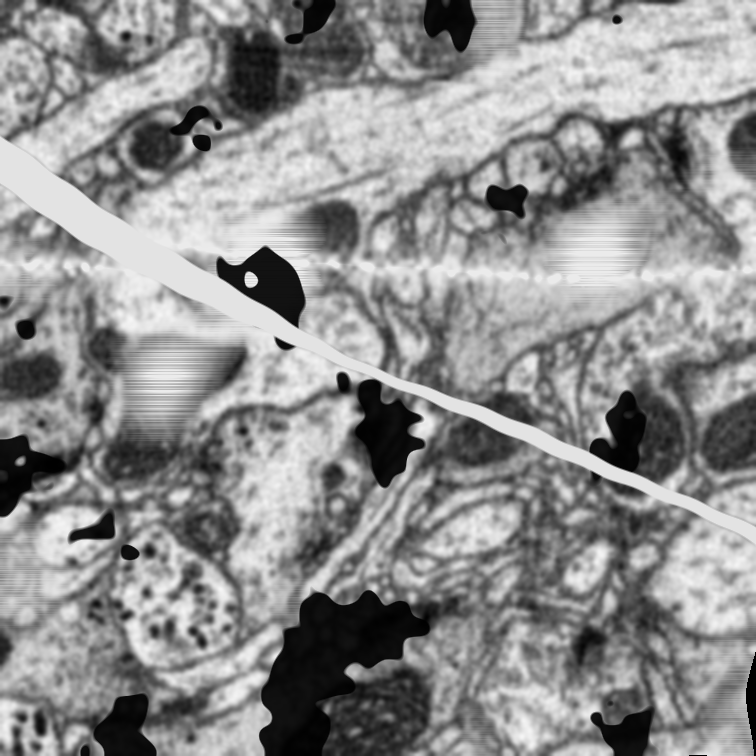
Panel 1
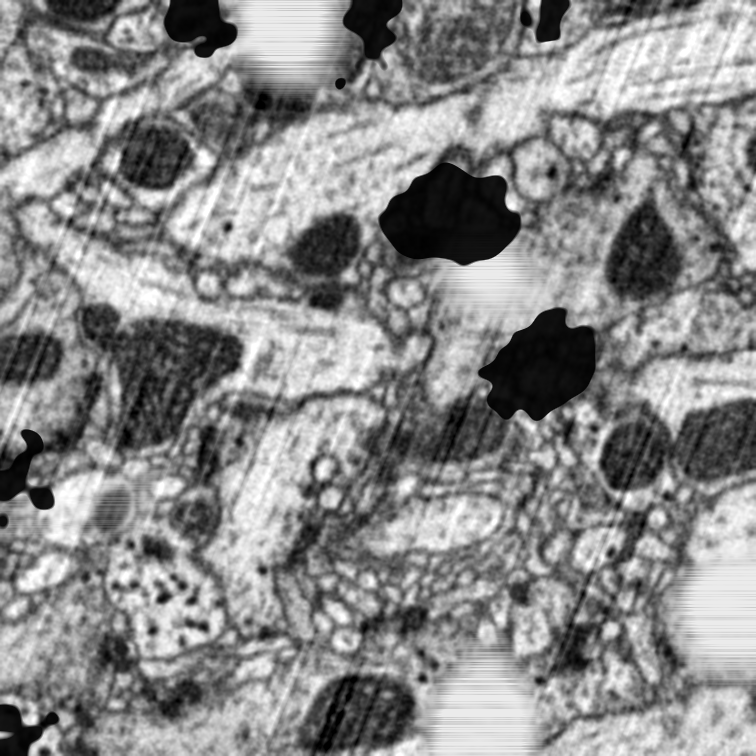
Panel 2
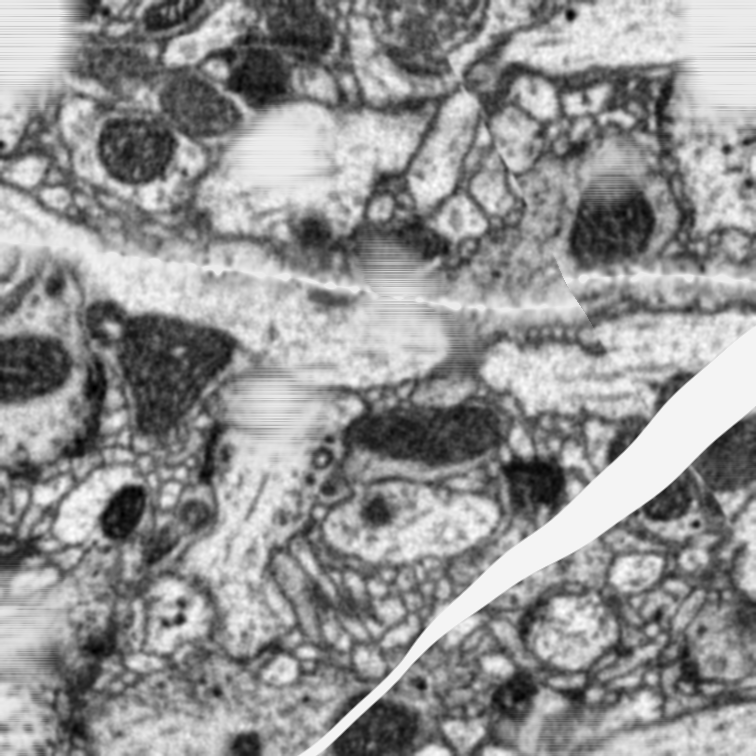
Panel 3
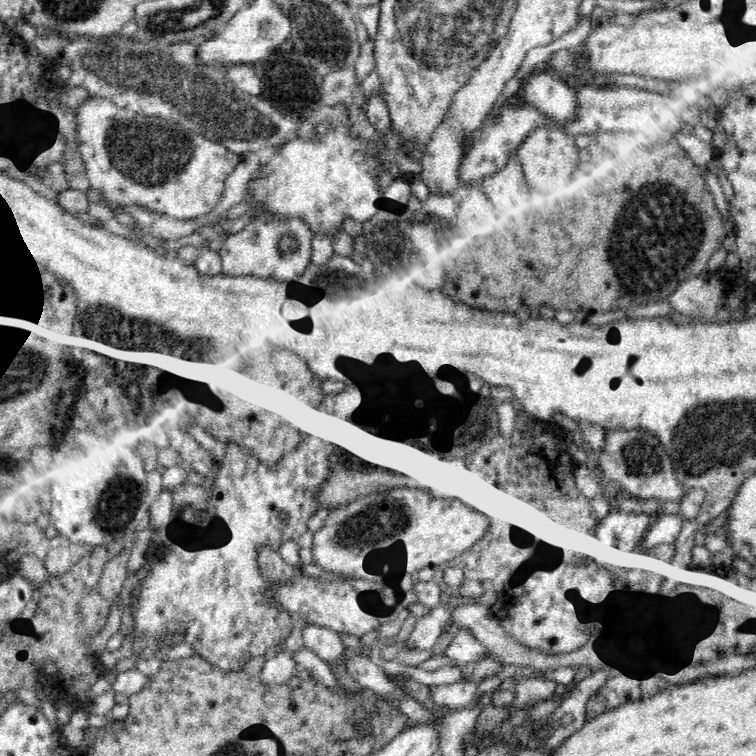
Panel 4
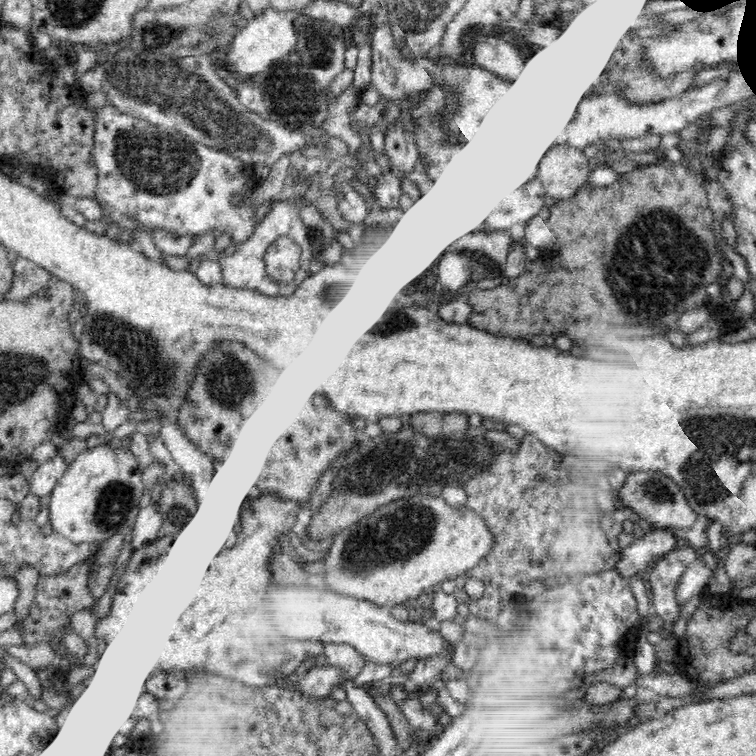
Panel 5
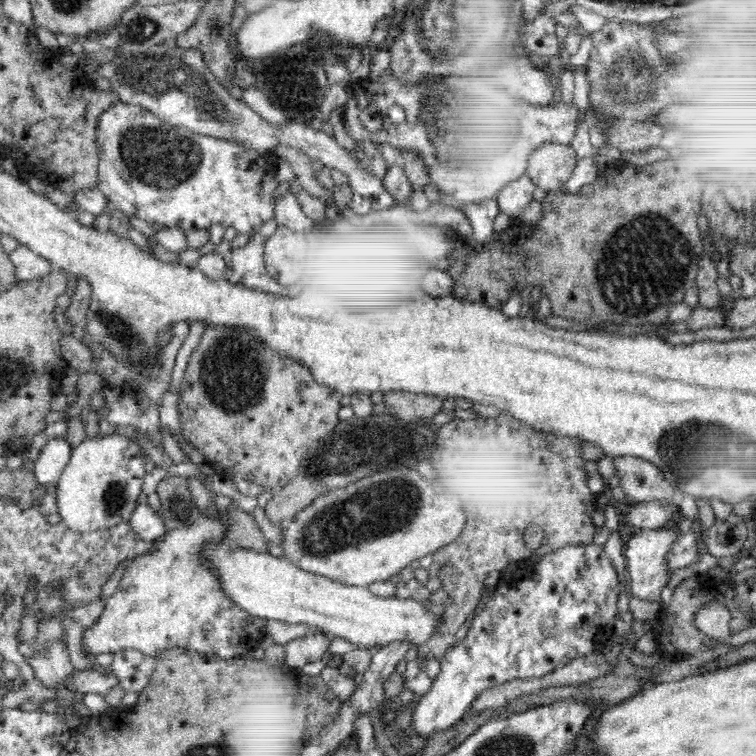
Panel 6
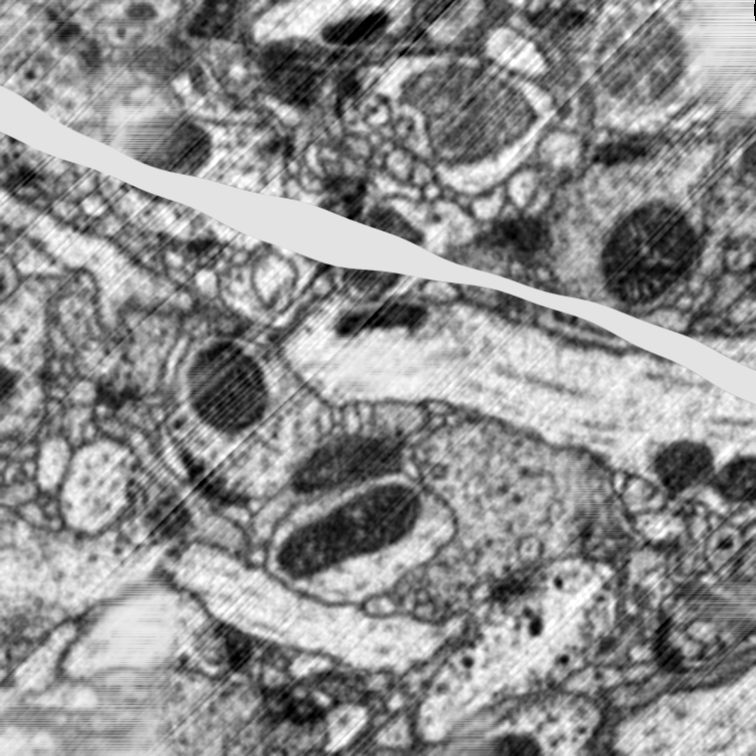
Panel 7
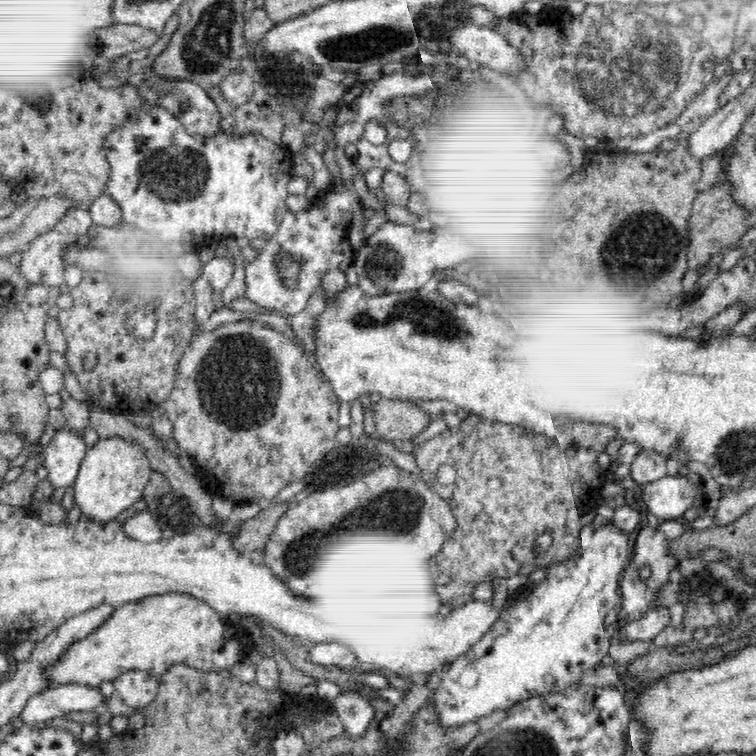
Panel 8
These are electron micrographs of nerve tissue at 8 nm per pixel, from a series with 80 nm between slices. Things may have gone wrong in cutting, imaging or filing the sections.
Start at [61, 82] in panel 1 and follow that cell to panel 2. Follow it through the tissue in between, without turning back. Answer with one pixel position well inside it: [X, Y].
[80, 110]

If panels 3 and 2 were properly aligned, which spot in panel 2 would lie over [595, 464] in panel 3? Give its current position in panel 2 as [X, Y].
[593, 469]

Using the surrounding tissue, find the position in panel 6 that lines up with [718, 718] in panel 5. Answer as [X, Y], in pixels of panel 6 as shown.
[695, 695]

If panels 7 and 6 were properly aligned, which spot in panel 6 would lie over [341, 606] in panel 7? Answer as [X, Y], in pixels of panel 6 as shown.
[348, 589]

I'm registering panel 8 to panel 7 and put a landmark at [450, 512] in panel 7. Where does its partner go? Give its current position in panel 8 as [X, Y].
[459, 513]

